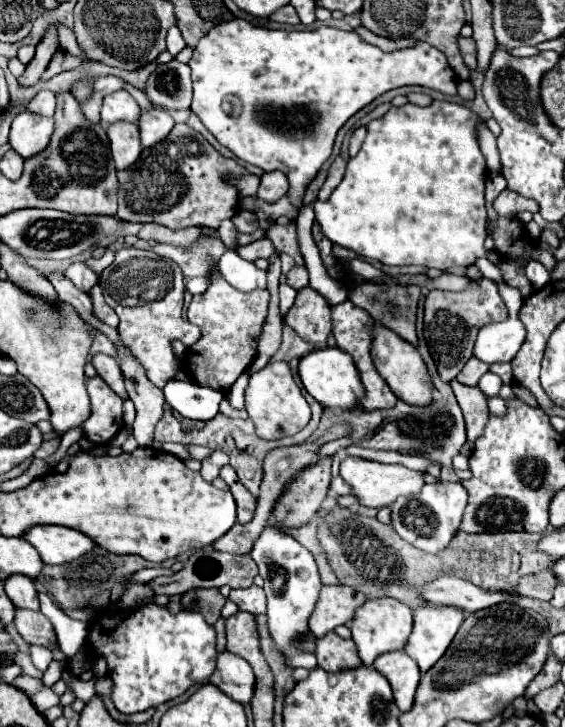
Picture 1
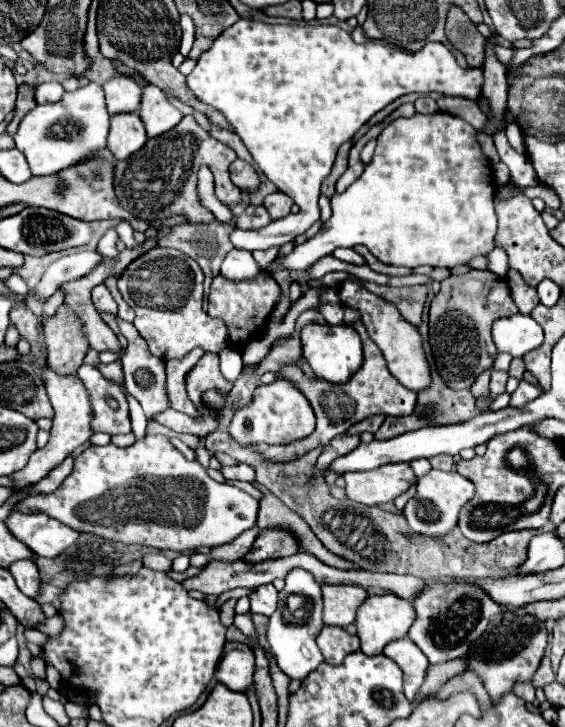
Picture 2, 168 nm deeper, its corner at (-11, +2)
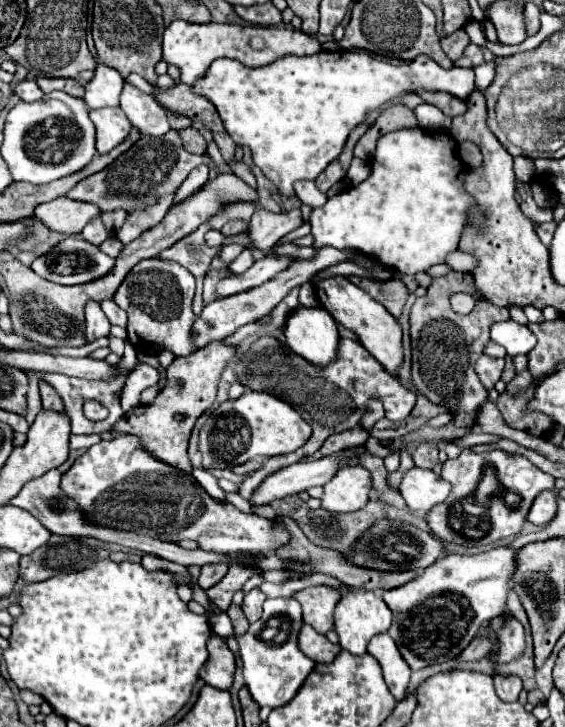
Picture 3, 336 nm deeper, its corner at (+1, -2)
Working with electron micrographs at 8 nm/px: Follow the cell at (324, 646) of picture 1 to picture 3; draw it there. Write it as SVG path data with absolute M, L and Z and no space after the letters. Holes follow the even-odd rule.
M304 625L298 635L298 647L306 657L310 657L314 663L330 663L338 653L340 645L330 643L324 635L316 633L310 625Z

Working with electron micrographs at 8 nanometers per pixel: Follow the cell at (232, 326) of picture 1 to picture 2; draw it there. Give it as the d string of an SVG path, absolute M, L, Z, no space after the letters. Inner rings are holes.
M260 270L256 277L246 281L228 281L217 275L210 287L208 295L208 315L222 319L228 329L228 343L242 351L248 343L262 339L266 333L268 317L274 311L274 305L280 299L280 287L268 271Z

